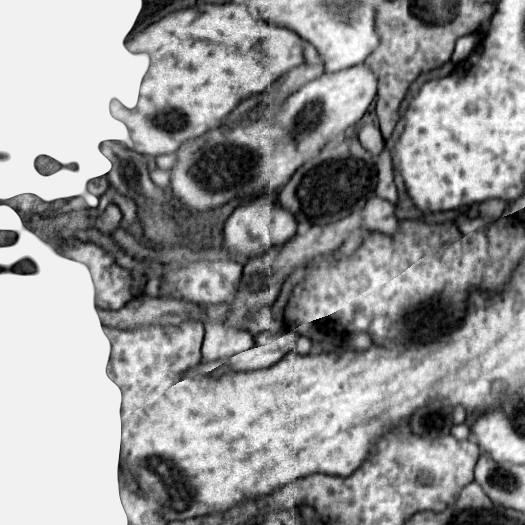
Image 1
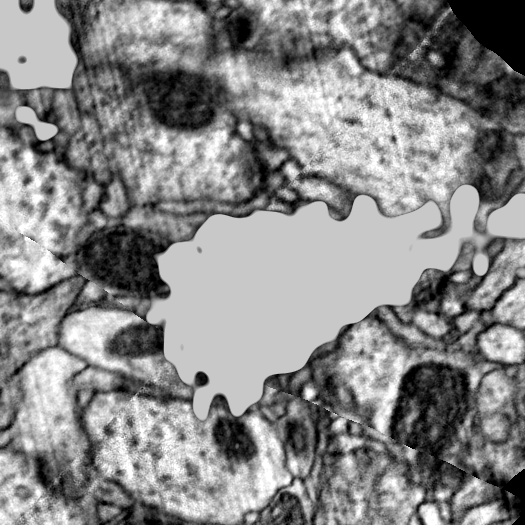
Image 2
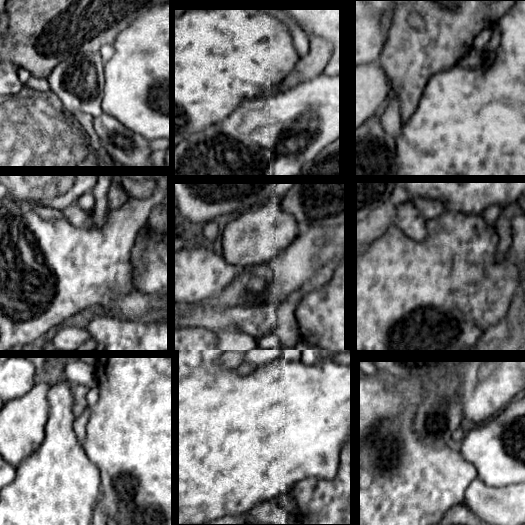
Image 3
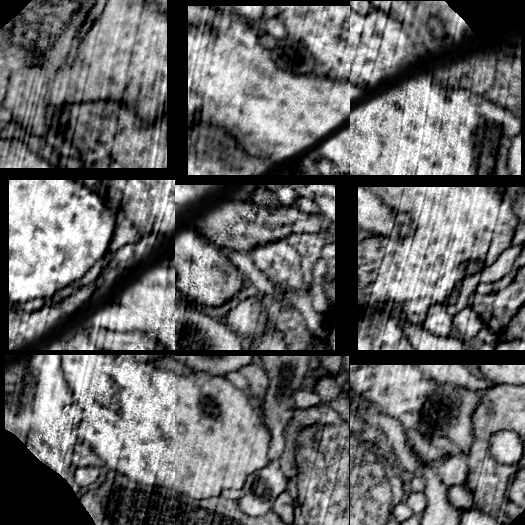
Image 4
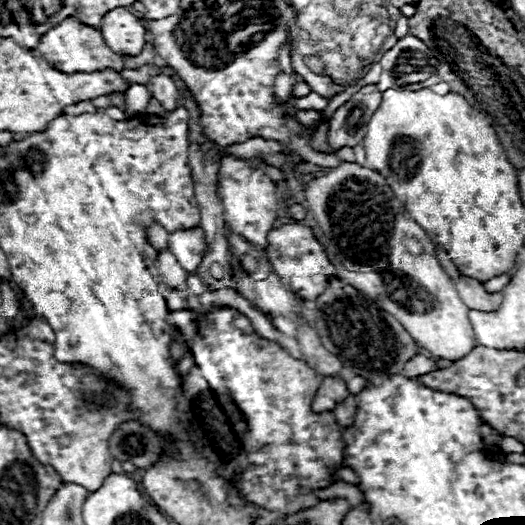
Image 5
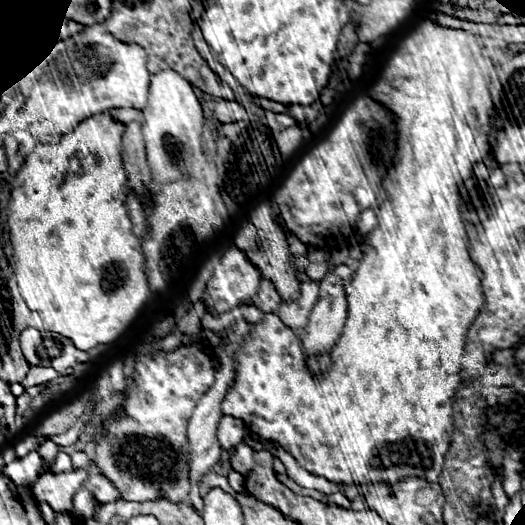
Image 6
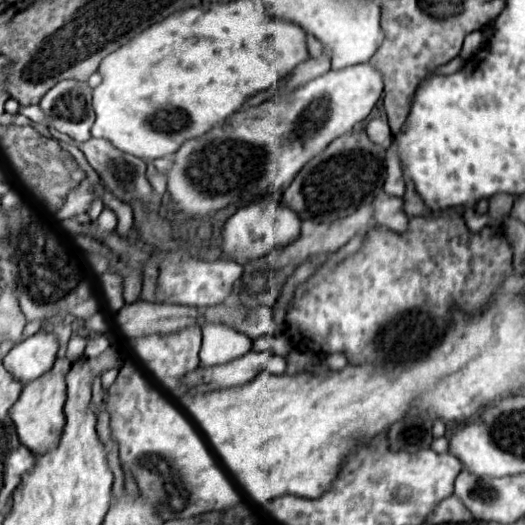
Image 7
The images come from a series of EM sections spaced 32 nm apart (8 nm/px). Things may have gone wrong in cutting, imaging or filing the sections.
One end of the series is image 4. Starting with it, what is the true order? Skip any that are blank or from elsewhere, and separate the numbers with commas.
4, 6, 1, 7, 2, 5, 3

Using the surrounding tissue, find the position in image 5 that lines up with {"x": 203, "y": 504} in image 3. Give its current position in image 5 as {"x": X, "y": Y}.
{"x": 13, "y": 232}

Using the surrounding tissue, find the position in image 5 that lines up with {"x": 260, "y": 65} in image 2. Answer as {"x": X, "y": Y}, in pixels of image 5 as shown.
{"x": 133, "y": 402}

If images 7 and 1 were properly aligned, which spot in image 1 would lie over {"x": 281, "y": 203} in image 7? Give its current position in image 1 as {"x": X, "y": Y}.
{"x": 276, "y": 205}

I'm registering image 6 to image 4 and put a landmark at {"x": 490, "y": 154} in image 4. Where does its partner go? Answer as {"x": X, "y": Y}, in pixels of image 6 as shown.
{"x": 403, "y": 456}

